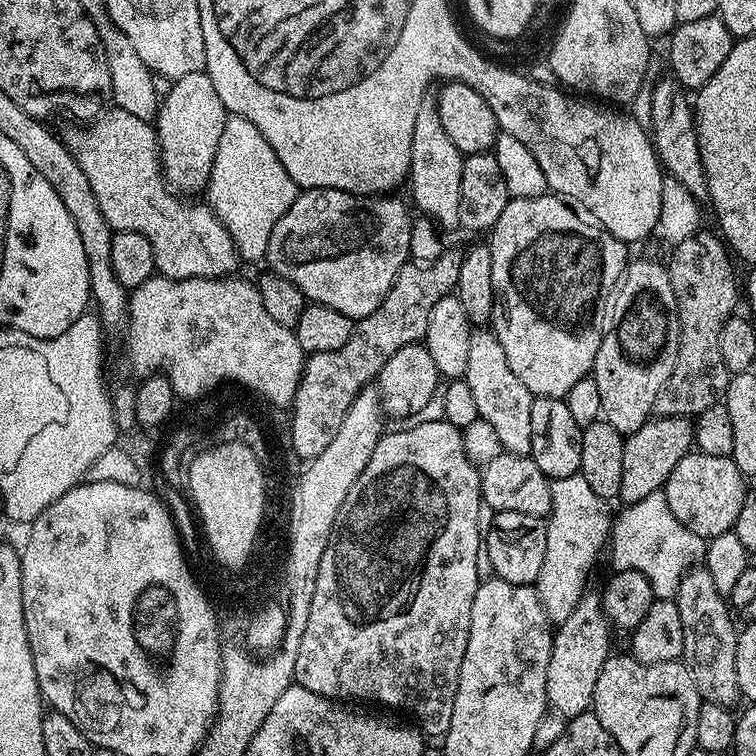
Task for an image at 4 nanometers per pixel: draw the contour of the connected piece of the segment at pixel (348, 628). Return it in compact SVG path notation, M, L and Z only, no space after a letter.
M441 418L438 422L422 422L422 426L414 426L414 430L402 430L401 432L385 431L380 437L378 446L374 446L374 454L370 454L370 462L366 462L366 470L358 474L358 482L350 486L350 494L346 494L346 502L342 502L342 510L338 510L338 518L334 518L334 530L330 534L330 542L326 546L326 554L322 554L322 562L318 566L318 578L314 582L314 598L310 602L310 619L306 622L306 631L302 634L302 646L298 646L298 662L296 663L295 683L302 685L319 696L327 696L329 700L337 702L356 702L352 700L377 700L385 704L385 709L401 708L404 712L416 716L415 723L418 725L425 737L444 737L450 730L450 714L454 714L454 698L458 690L458 678L462 670L462 658L466 654L466 642L470 638L470 610L474 606L474 594L480 585L478 578L478 560L482 556L482 532L478 528L478 508L480 498L480 473L481 469L472 463L464 449L464 434L459 428L455 428L448 420Z

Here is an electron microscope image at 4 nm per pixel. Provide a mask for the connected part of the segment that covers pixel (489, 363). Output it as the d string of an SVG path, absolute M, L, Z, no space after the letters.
M491 330L473 331L470 338L470 362L462 378L474 394L480 419L494 426L498 434L498 442L502 442L504 451L513 452L519 456L529 455L532 451L530 406L534 397L530 390L526 390L526 386L522 386L522 382L518 382L514 370L510 370L506 362L506 350L502 350L502 342L498 342L495 332Z

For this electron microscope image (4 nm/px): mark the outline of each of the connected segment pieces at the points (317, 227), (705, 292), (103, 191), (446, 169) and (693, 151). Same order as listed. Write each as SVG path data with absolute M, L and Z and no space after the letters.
M337 188L303 189L290 210L278 218L270 234L267 267L282 278L290 278L290 282L302 290L305 301L330 306L330 310L346 314L353 322L361 320L366 314L378 310L382 298L386 298L390 286L394 286L398 270L410 260L408 251L414 216L409 205L404 205L398 197L396 194L358 197Z
M701 230L690 234L690 238L682 238L671 249L672 257L666 260L670 274L670 286L674 286L674 298L678 302L678 318L680 319L680 345L678 358L674 362L674 374L662 386L658 398L654 398L656 416L678 418L686 416L695 418L702 410L710 410L710 406L721 403L724 391L728 389L730 373L726 370L726 362L722 362L722 353L718 351L718 333L722 326L737 311L736 303L741 303L742 288L736 285L736 268L732 265L733 253L715 231Z
M108 106L90 126L72 127L76 128L62 132L63 142L82 166L106 222L113 232L133 232L147 238L159 275L185 280L230 276L237 271L234 242L211 207L181 198L169 188L160 166L160 143L151 123Z
M429 94L424 97L422 106L418 106L418 118L414 122L414 142L410 142L410 170L407 183L412 184L412 200L416 203L415 211L421 217L433 220L437 229L460 228L458 218L458 202L462 195L462 166L464 153L450 142L442 118L436 109L436 96Z
M675 78L660 80L650 88L652 94L652 122L650 135L652 147L660 160L660 167L671 179L682 182L694 198L704 202L708 200L708 183L702 166L700 143L696 133L696 117L690 96L686 89Z

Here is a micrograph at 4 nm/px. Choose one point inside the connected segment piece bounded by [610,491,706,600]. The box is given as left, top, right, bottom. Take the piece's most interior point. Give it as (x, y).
(645, 536)

